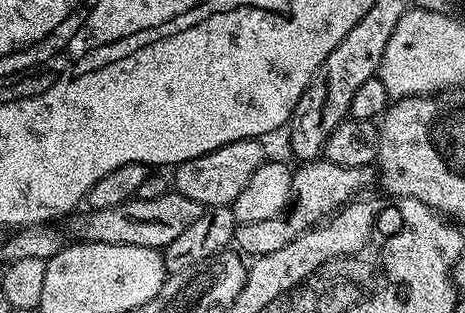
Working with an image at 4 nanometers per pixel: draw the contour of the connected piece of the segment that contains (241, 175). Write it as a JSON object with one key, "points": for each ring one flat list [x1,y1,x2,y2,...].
{"points":[[258,139,228,143,208,155,173,166,172,189,180,195,188,195,188,199,196,199,196,203,204,207,229,207,265,160,267,158]]}

